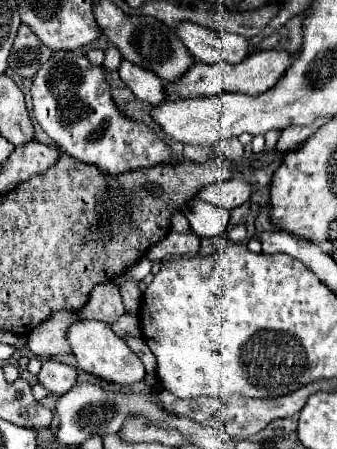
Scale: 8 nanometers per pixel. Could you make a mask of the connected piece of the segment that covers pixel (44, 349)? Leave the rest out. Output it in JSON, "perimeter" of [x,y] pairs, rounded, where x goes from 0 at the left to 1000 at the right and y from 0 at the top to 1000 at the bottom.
{"perimeter":[[[208,693],[160,697],[148,710],[83,742],[83,777],[107,795],[172,795],[214,786],[208,768],[196,764],[196,733],[220,715],[226,710]]]}

